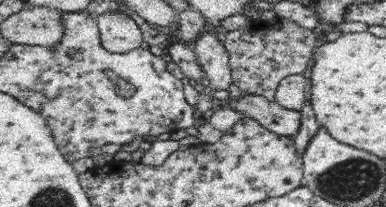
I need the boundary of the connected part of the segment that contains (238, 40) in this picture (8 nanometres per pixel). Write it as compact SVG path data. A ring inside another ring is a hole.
M276 18L272 21L253 21L240 30L228 31L224 45L231 55L232 82L246 94L257 94L275 100L276 90L290 75L303 75L313 58L316 37L310 29L298 23Z

